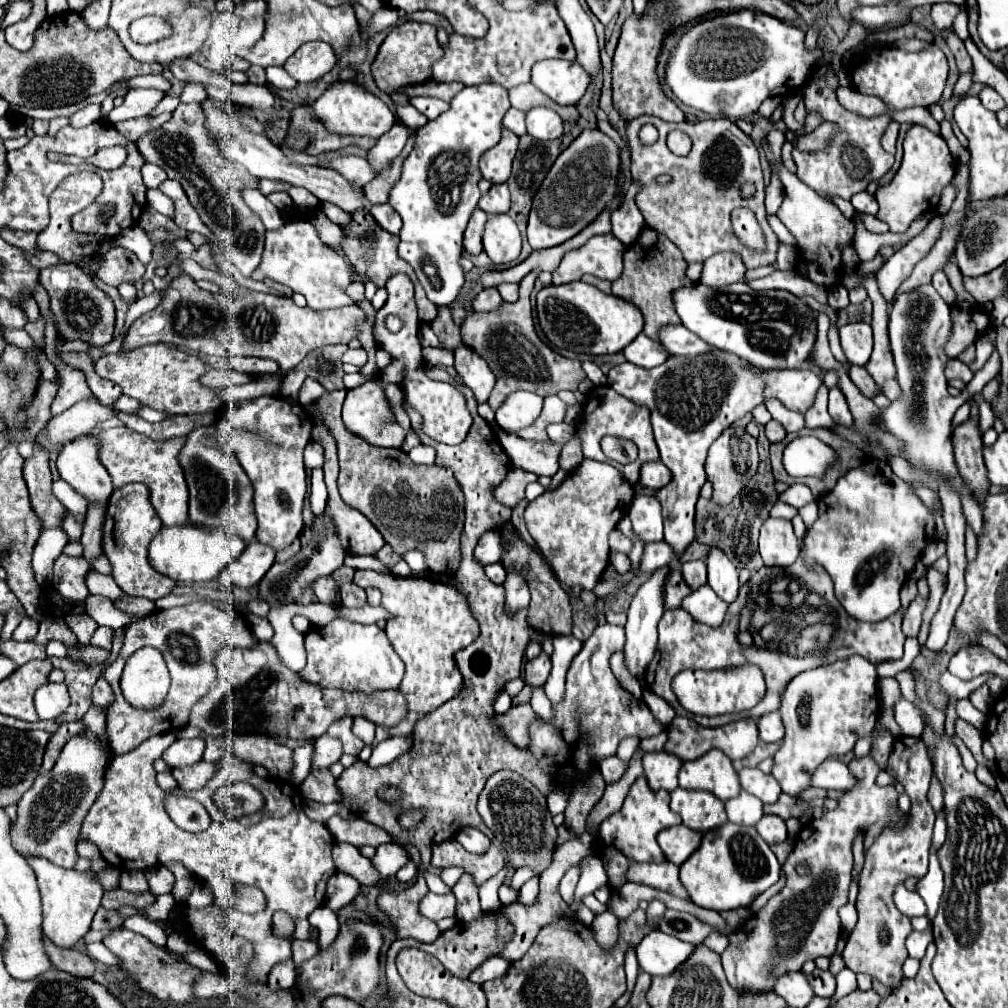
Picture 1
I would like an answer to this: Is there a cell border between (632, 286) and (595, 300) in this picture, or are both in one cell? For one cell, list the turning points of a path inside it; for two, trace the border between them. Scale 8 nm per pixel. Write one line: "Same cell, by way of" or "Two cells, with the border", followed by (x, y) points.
Two cells, with the border (611, 294), (614, 295), (614, 297), (624, 299), (624, 301), (633, 303), (636, 307), (638, 307), (638, 309), (642, 312), (644, 318), (643, 332)

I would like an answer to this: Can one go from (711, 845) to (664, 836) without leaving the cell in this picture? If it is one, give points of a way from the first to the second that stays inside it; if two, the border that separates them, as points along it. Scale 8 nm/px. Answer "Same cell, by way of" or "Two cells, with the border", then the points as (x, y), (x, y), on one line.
Two cells, with the border (679, 868), (686, 862), (686, 859), (690, 858), (690, 855), (694, 854), (694, 851), (698, 850), (703, 834)

